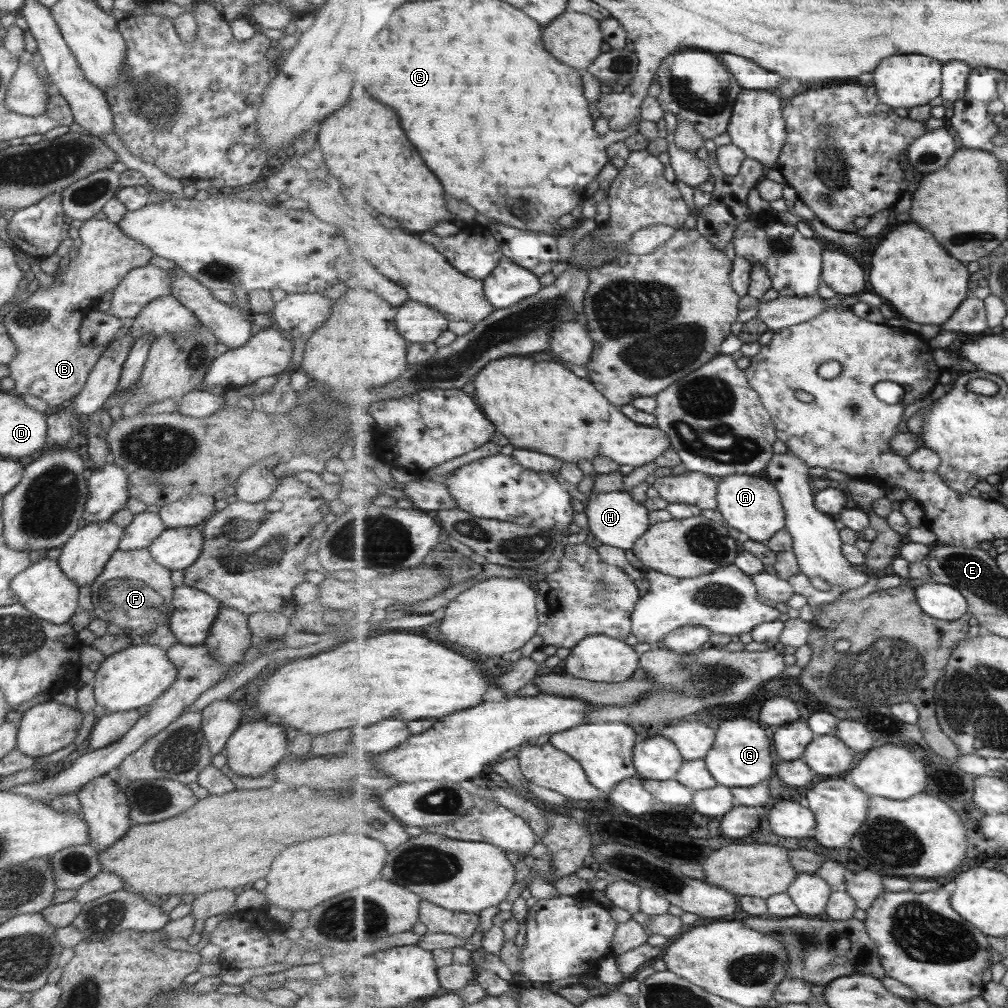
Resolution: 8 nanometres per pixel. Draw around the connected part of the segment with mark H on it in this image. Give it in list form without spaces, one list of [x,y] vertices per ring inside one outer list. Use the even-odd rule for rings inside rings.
[[[591,491],[585,507],[590,530],[596,539],[602,544],[616,546],[623,551],[632,550],[637,539],[640,539],[651,528],[649,511],[645,503],[636,502],[627,491],[605,493]]]

